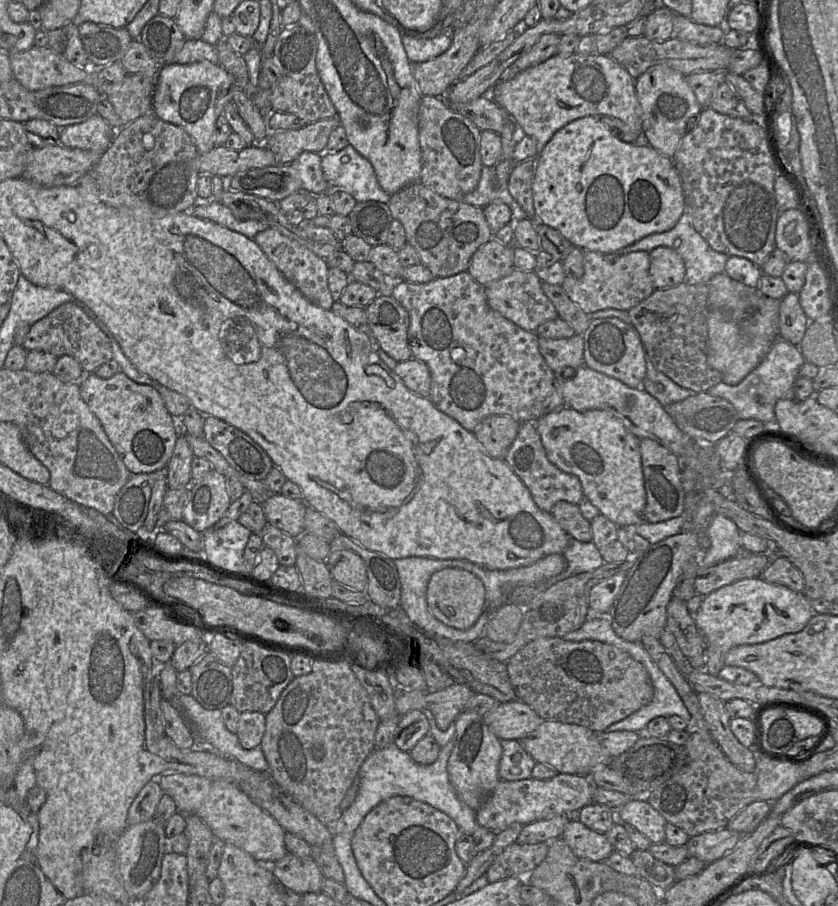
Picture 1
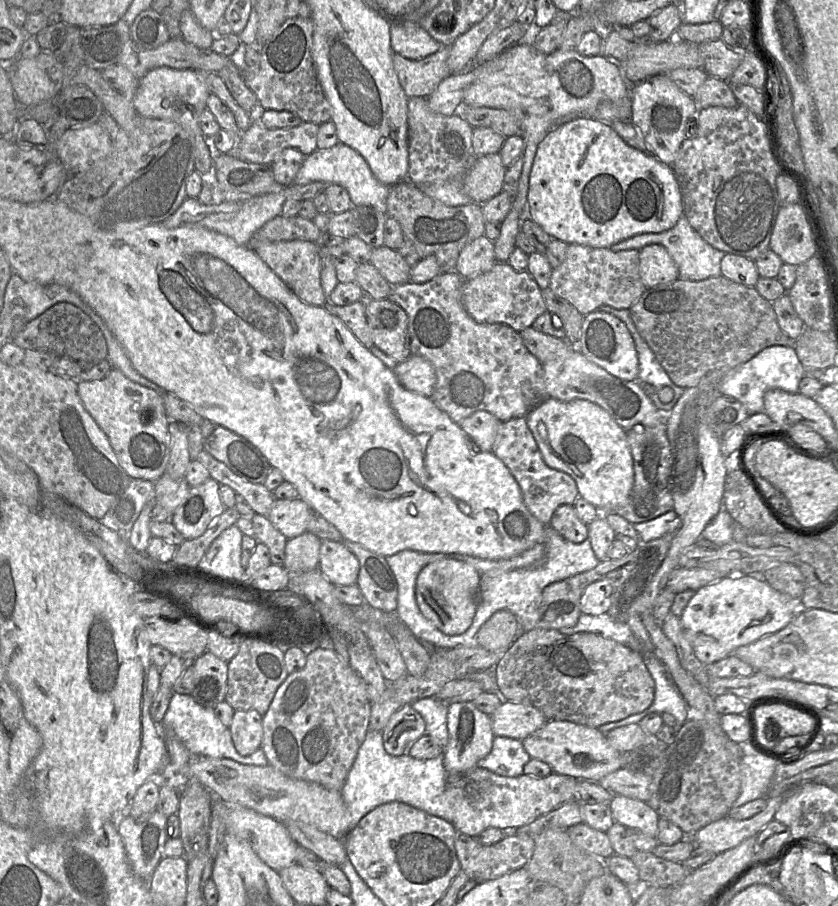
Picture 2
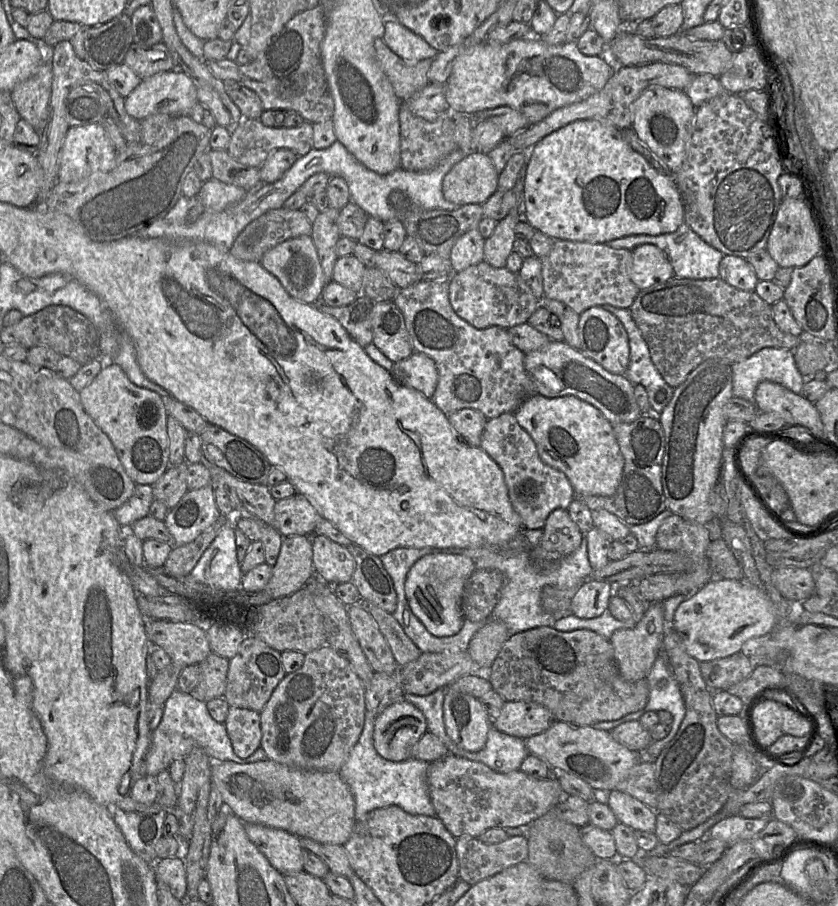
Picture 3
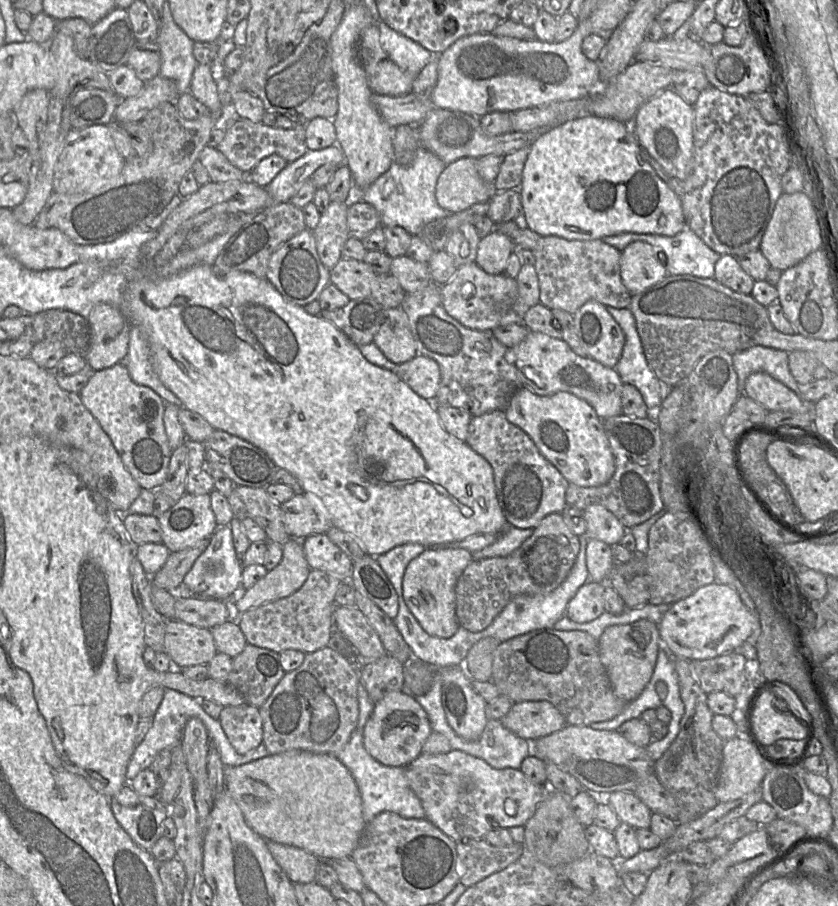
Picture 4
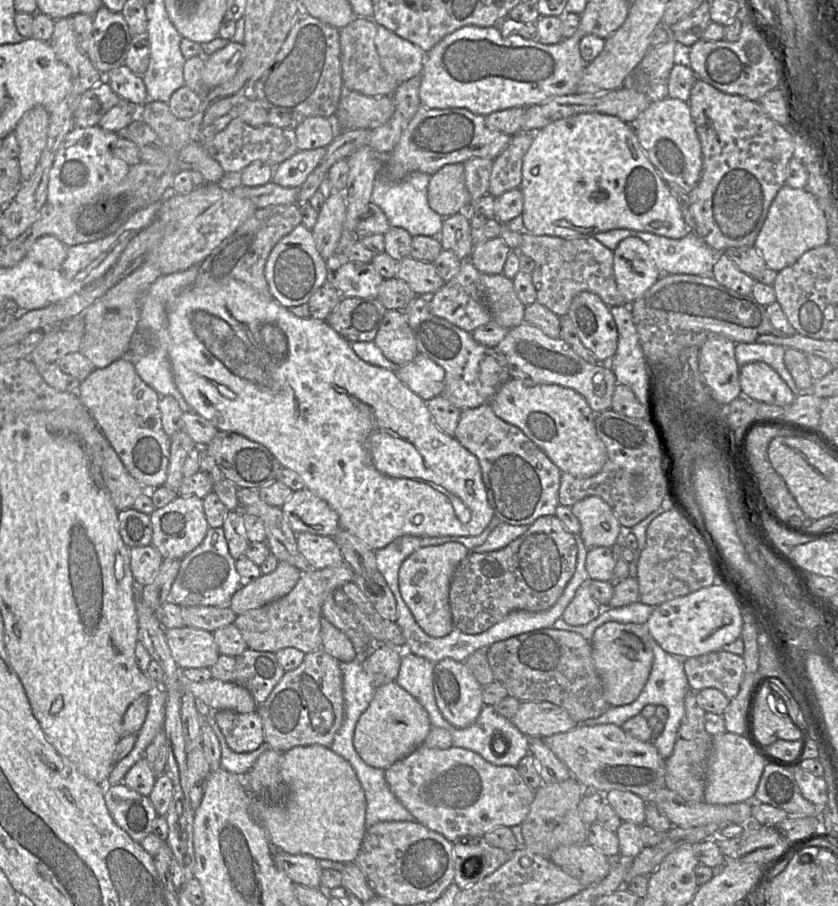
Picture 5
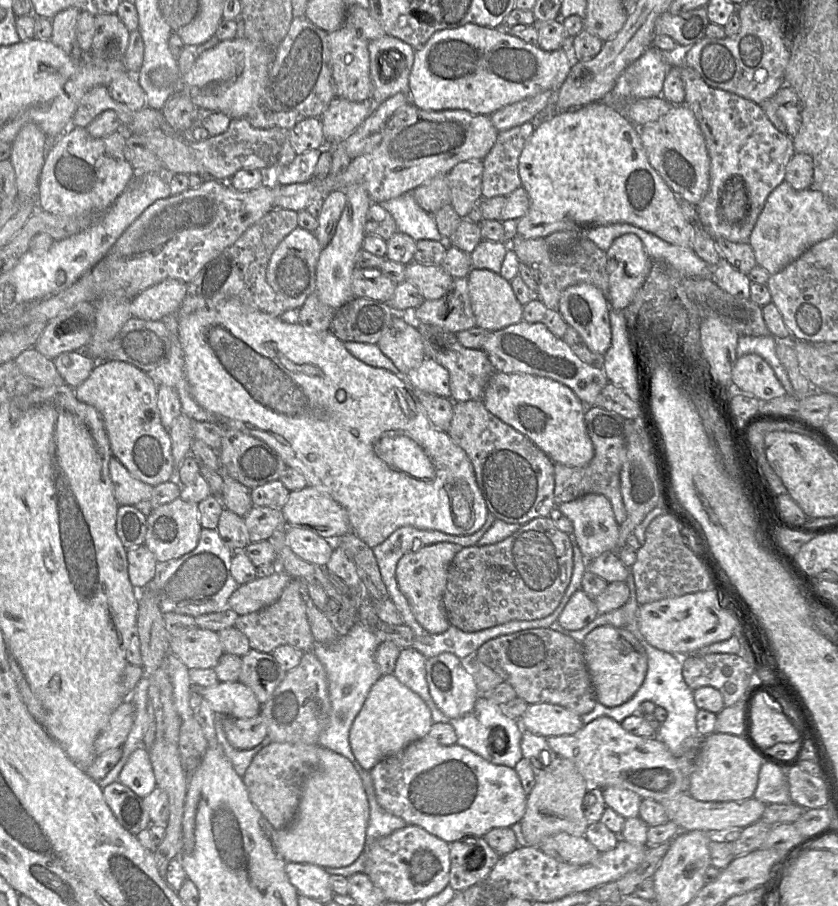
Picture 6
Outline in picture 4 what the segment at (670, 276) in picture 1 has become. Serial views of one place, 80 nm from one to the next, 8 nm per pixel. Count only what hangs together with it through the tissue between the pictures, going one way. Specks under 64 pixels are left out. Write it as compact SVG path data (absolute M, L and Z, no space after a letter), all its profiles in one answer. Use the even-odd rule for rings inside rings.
M634 241L621 251L621 279L635 296L668 276L665 267L666 256L661 250L643 241Z

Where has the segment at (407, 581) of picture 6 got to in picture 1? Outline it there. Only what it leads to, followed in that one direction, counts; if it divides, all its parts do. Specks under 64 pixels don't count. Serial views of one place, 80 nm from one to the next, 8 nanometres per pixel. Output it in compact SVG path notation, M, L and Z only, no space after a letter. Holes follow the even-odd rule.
M445 568L435 572L428 583L426 600L431 613L443 624L465 630L470 628L483 612L486 591L482 581L461 568Z

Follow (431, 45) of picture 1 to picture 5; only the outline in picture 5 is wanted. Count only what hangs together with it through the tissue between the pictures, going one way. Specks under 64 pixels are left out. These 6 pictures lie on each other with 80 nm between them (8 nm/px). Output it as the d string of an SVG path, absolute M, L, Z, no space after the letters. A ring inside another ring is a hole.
M377 25L377 27L375 45L386 73L399 85L420 75L425 52L384 26Z

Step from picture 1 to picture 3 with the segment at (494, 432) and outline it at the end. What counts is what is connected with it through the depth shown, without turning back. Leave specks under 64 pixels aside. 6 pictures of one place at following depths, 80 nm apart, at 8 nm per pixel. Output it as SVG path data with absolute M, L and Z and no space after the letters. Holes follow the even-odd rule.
M463 408L448 415L448 420L460 438L467 444L480 447L487 418L476 409Z

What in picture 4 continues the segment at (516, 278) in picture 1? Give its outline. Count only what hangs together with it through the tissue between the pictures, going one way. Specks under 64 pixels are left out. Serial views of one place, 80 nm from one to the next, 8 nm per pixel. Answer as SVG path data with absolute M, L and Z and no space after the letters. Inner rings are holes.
M475 262L459 266L454 276L440 287L442 304L446 312L463 326L477 331L492 331L508 324L523 324L530 308L519 296L516 278L505 273L491 275Z

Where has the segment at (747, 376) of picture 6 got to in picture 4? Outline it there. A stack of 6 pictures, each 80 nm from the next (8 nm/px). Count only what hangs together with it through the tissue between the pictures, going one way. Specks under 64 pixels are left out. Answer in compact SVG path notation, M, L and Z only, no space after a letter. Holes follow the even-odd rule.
M755 372L745 381L744 394L769 412L810 412L815 403L808 403L790 388L764 372Z

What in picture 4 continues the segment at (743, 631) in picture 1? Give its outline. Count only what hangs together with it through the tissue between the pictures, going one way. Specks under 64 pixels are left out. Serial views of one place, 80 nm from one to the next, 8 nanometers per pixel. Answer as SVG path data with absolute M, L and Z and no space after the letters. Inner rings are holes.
M711 583L671 604L658 625L663 646L673 657L704 660L733 652L756 629L757 612L751 612L730 586Z

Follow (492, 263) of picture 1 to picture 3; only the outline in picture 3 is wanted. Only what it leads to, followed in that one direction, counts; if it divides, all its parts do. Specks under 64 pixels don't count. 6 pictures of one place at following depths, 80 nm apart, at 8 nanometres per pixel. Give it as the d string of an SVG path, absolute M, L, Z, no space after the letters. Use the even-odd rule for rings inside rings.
M472 229L460 236L450 252L453 273L484 261L485 239L477 229Z

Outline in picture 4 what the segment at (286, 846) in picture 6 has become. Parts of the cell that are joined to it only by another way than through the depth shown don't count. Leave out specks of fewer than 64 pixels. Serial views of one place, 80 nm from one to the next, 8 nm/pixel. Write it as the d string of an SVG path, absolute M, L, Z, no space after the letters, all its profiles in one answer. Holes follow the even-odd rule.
M291 750L240 766L224 766L224 784L256 833L265 840L301 848L318 859L351 857L366 826L358 786L332 754Z

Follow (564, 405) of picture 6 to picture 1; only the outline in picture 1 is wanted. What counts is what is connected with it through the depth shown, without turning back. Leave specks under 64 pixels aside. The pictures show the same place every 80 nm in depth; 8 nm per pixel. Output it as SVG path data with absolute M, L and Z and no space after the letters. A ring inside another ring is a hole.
M562 406L533 423L548 459L562 471L579 478L584 496L601 514L618 527L645 523L646 491L640 439L619 418L603 409L578 411Z

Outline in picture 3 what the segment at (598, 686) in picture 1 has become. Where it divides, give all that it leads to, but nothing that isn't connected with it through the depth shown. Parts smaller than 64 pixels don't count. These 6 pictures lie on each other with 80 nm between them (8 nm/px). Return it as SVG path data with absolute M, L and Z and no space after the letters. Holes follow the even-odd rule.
M542 626L512 635L488 670L488 680L505 702L540 704L550 711L554 721L579 726L618 720L639 711L646 706L650 693L647 678L628 682L621 677L610 640L587 629L561 632L553 627Z

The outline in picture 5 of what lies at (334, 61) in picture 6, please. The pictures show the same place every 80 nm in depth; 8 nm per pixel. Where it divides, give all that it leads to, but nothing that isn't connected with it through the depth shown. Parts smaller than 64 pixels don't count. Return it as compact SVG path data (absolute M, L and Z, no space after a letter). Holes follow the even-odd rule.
M355 17L348 25L339 29L342 81L346 92L355 91L372 97L390 96L399 86L380 63L375 45L377 25L372 19Z

